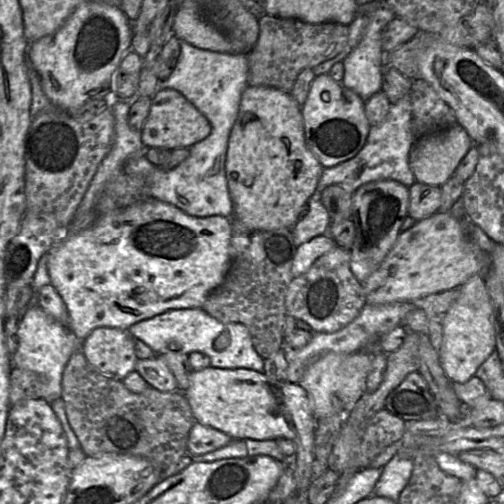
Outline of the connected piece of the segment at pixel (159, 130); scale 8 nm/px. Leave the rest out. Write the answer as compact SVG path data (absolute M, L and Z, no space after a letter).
M168 88L157 90L151 99L148 116L140 130L141 141L146 148L174 150L190 148L204 140L211 132L207 118L178 91Z

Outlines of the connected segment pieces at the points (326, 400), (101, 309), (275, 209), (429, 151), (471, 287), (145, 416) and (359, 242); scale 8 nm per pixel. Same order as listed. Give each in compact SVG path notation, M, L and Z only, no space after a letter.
M374 349L351 354L329 352L310 364L304 372L300 386L307 392L316 419L335 413L332 398L337 397L345 413L353 410L358 400L366 391L368 374L372 367Z
M145 199L115 212L102 212L96 223L75 235L69 235L65 240L55 244L46 253L50 284L65 302L69 314L69 328L76 337L83 341L95 328L111 327L129 330L133 324L152 318L172 309L202 308L208 295L224 281L231 267L231 222L223 216L195 217L190 216L172 204L156 199Z
M247 85L231 129L225 174L233 215L248 229L292 229L315 191L322 165L305 143L301 107L290 93Z
M458 123L416 138L409 152L409 165L415 181L428 185L441 186L453 176L458 164L472 145L472 139Z
M479 274L473 275L459 289L459 297L444 318L442 344L437 352L447 378L452 382L465 383L496 349L496 338L492 306L483 278Z
M80 347L71 355L62 376L62 399L70 426L76 434L86 456L107 453L141 456L149 459L159 469L160 479L177 474L176 465L187 453L189 432L197 421L190 405L180 391L160 392L148 387L142 393L133 393L124 383L100 372L84 357Z
M395 180L375 181L360 186L352 196L350 220L355 226L355 238L350 254L350 269L363 283L382 263L408 215L409 188Z

